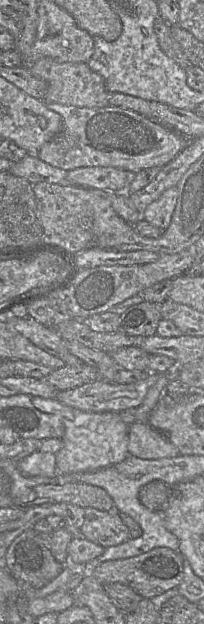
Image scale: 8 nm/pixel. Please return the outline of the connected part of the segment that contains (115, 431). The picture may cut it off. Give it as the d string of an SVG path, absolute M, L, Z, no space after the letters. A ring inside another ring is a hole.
M79 412L64 429L62 447L55 453L57 474L87 472L122 462L128 455L129 424L117 412Z

